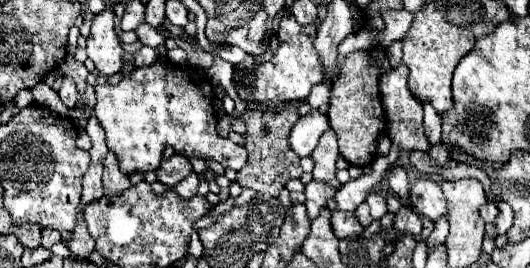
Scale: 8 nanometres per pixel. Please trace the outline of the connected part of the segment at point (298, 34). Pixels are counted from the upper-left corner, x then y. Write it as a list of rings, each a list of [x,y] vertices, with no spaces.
[[[285,16],[281,18],[279,24],[279,52],[265,64],[259,64],[259,74],[251,74],[251,58],[245,60],[241,66],[235,66],[235,88],[241,100],[251,100],[257,104],[265,104],[267,108],[277,108],[283,102],[289,100],[305,100],[311,92],[311,88],[315,84],[319,84],[323,80],[323,64],[321,58],[317,56],[317,50],[313,48],[313,40],[317,34],[317,26],[315,24],[307,24],[301,26],[297,24],[295,16]]]

